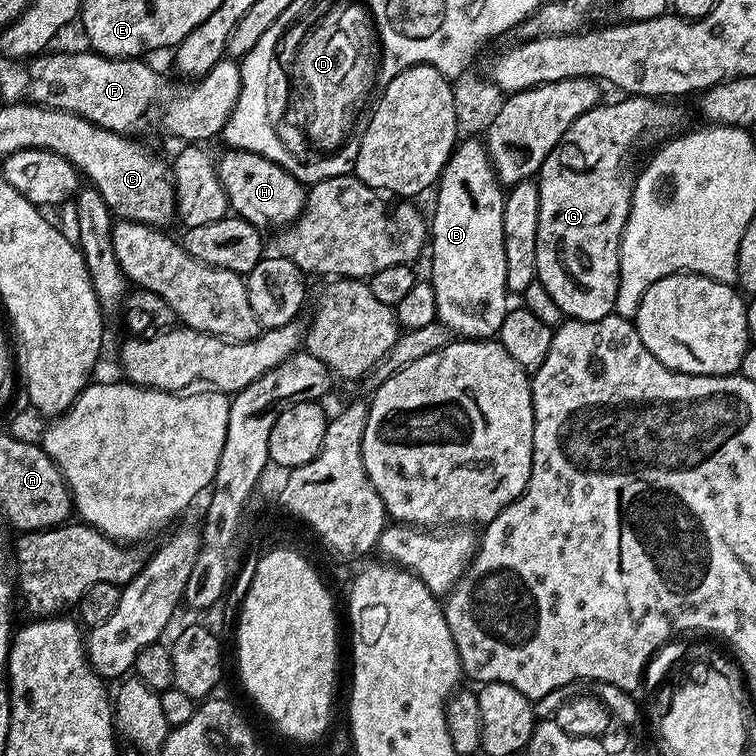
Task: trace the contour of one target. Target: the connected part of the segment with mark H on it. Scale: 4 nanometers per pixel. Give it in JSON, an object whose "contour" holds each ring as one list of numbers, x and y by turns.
{"contour":[[229,147,218,156,216,173,222,182,229,209,255,228,267,230,271,224,287,226,300,216,300,211,304,208,305,185,282,165,264,158,260,152]]}

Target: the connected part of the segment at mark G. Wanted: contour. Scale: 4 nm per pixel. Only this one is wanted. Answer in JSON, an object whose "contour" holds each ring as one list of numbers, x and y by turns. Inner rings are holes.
{"contour":[[628,96,620,98,617,104,607,104,601,102,595,108,590,109,586,114,582,114,566,130,566,134,550,150,546,162,542,162,538,173,538,183,540,186,540,209,538,210,538,270,536,279,539,287,544,287,544,292,556,303,556,308,560,312,565,312,565,317,582,322,598,322,602,318,613,315,616,311,616,299,618,298,618,282,620,281,620,239,624,233,624,227,628,221,628,211,632,205,632,185,634,183,634,168,632,172,632,151,643,142,644,136,660,136,663,132,668,132,676,124,676,112,671,108,671,103,660,98,649,98,647,96]]}

